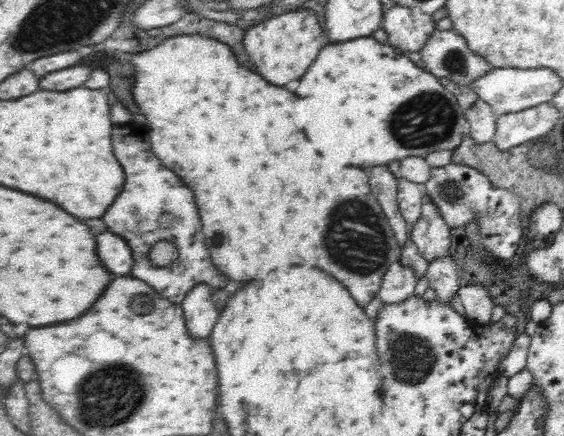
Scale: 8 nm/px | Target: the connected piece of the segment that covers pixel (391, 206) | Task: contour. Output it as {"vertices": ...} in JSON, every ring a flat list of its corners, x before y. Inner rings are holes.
{"vertices":[[375,164,369,168,369,180,371,180,371,188,379,203,383,205,389,222,395,229,397,240,402,242,408,235,407,221,403,218,398,203,399,177,389,168,388,164]]}

